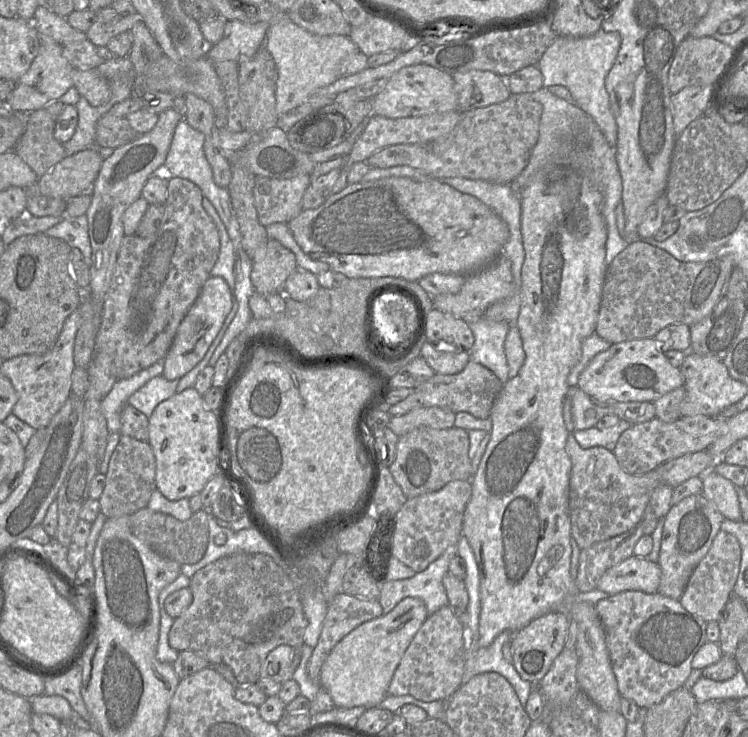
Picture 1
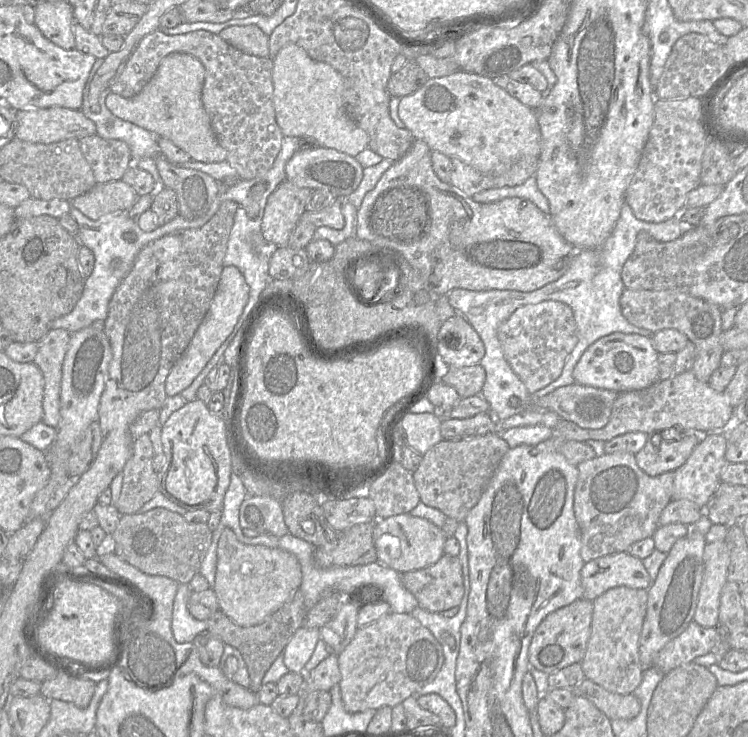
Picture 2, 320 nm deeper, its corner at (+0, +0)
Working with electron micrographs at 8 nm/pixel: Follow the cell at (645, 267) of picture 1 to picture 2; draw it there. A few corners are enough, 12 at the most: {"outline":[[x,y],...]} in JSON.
{"outline":[[625,288],[623,316],[652,333],[676,329],[696,348],[691,370],[720,367],[723,309],[673,290]]}

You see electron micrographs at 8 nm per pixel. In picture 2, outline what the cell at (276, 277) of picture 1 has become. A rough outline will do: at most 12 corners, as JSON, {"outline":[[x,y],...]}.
{"outline":[[284,180],[268,197],[261,233],[285,246],[312,189]]}

